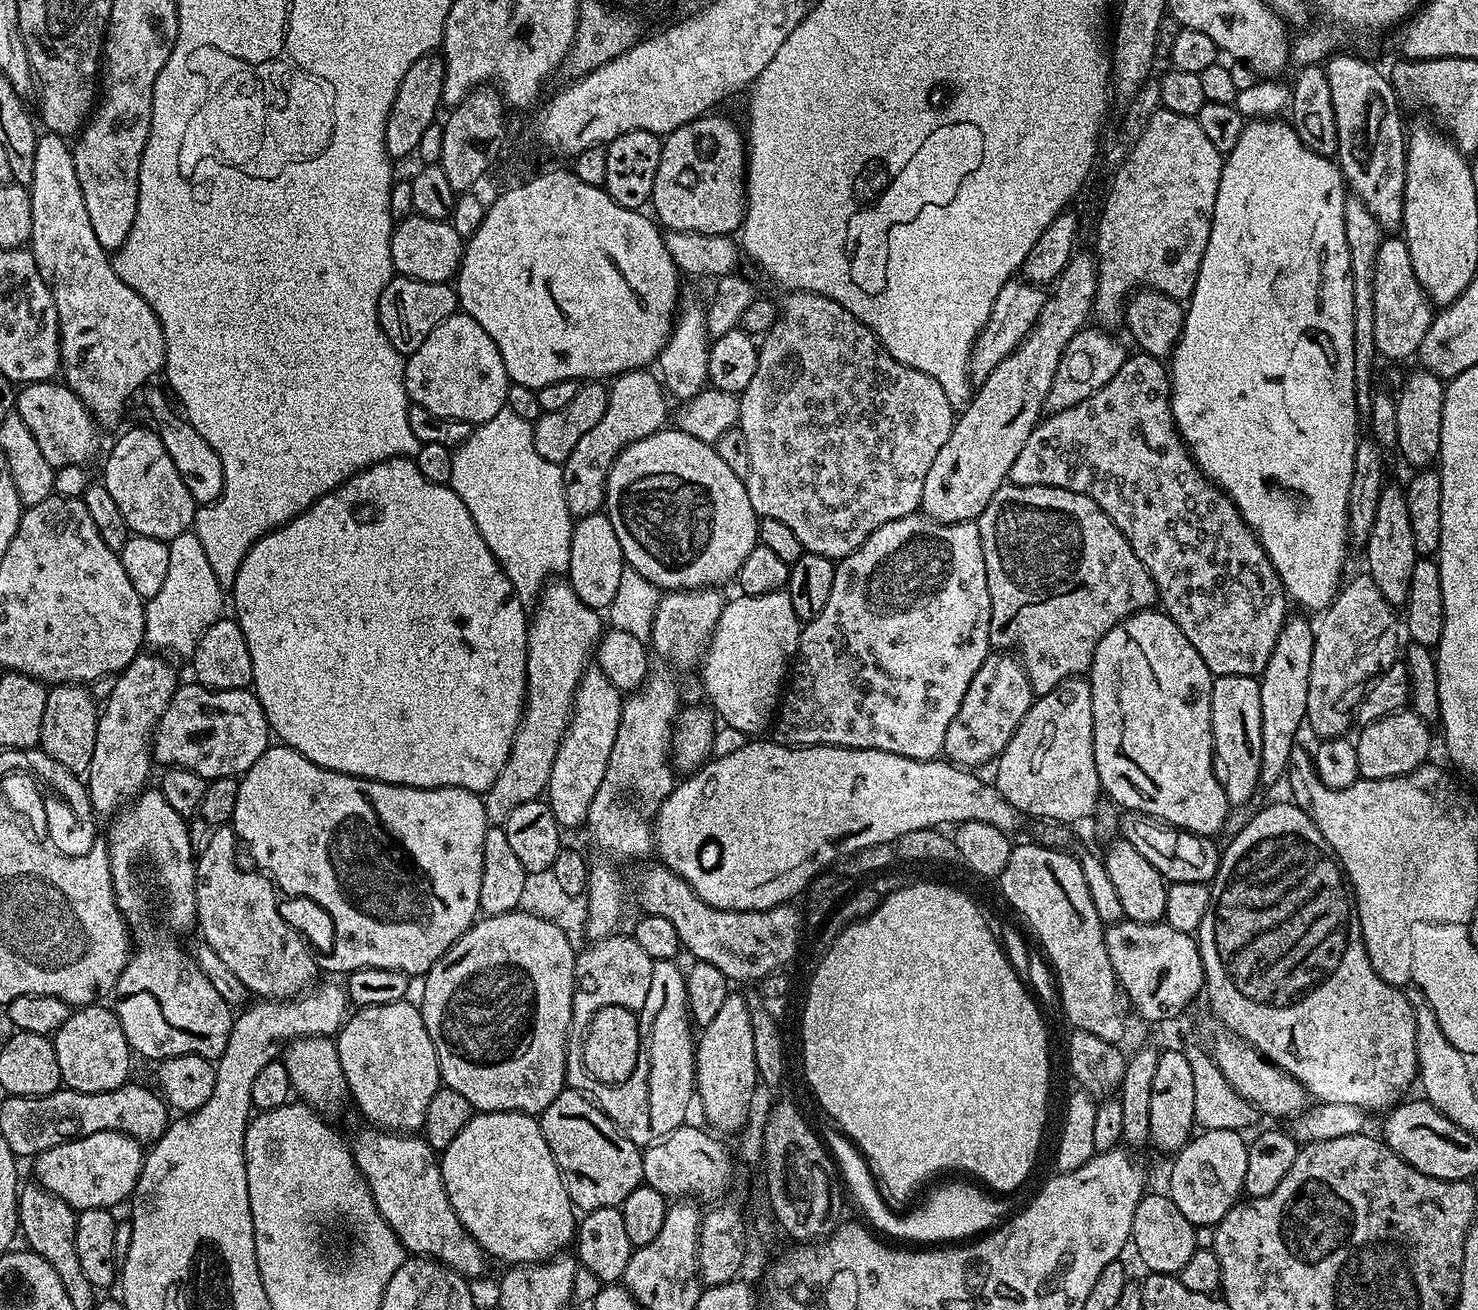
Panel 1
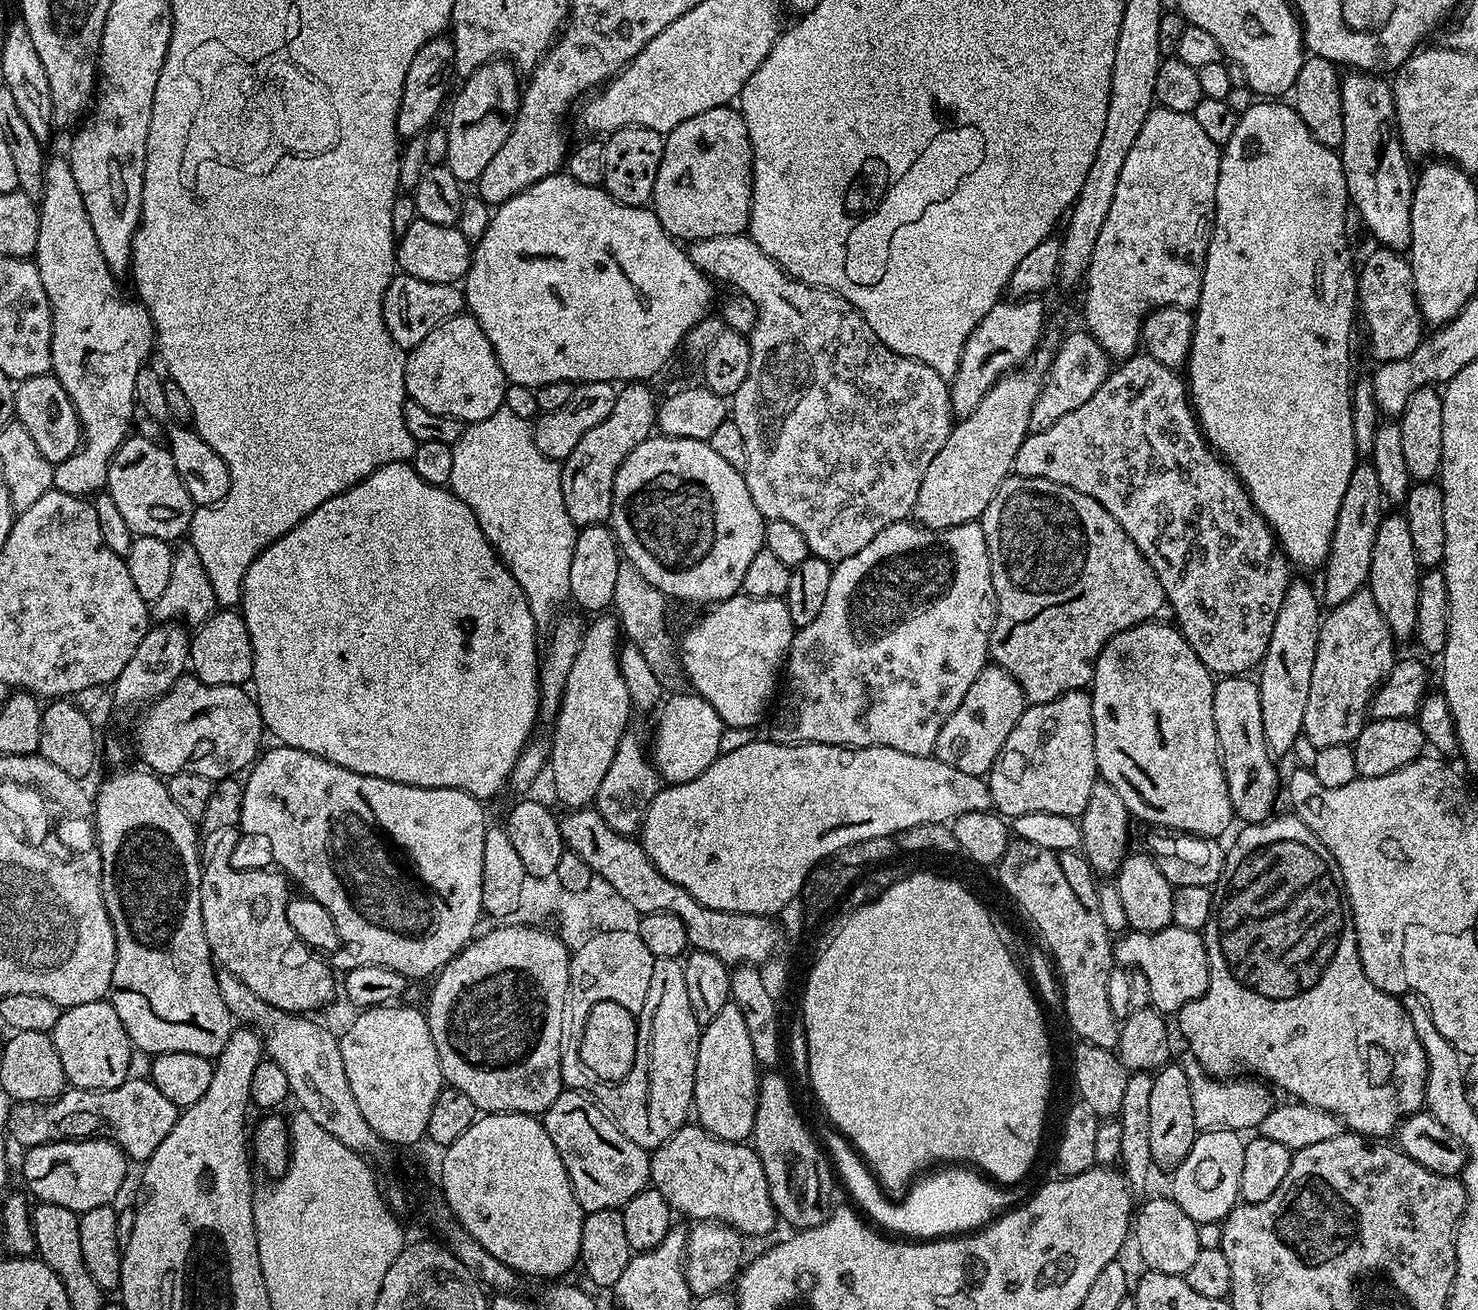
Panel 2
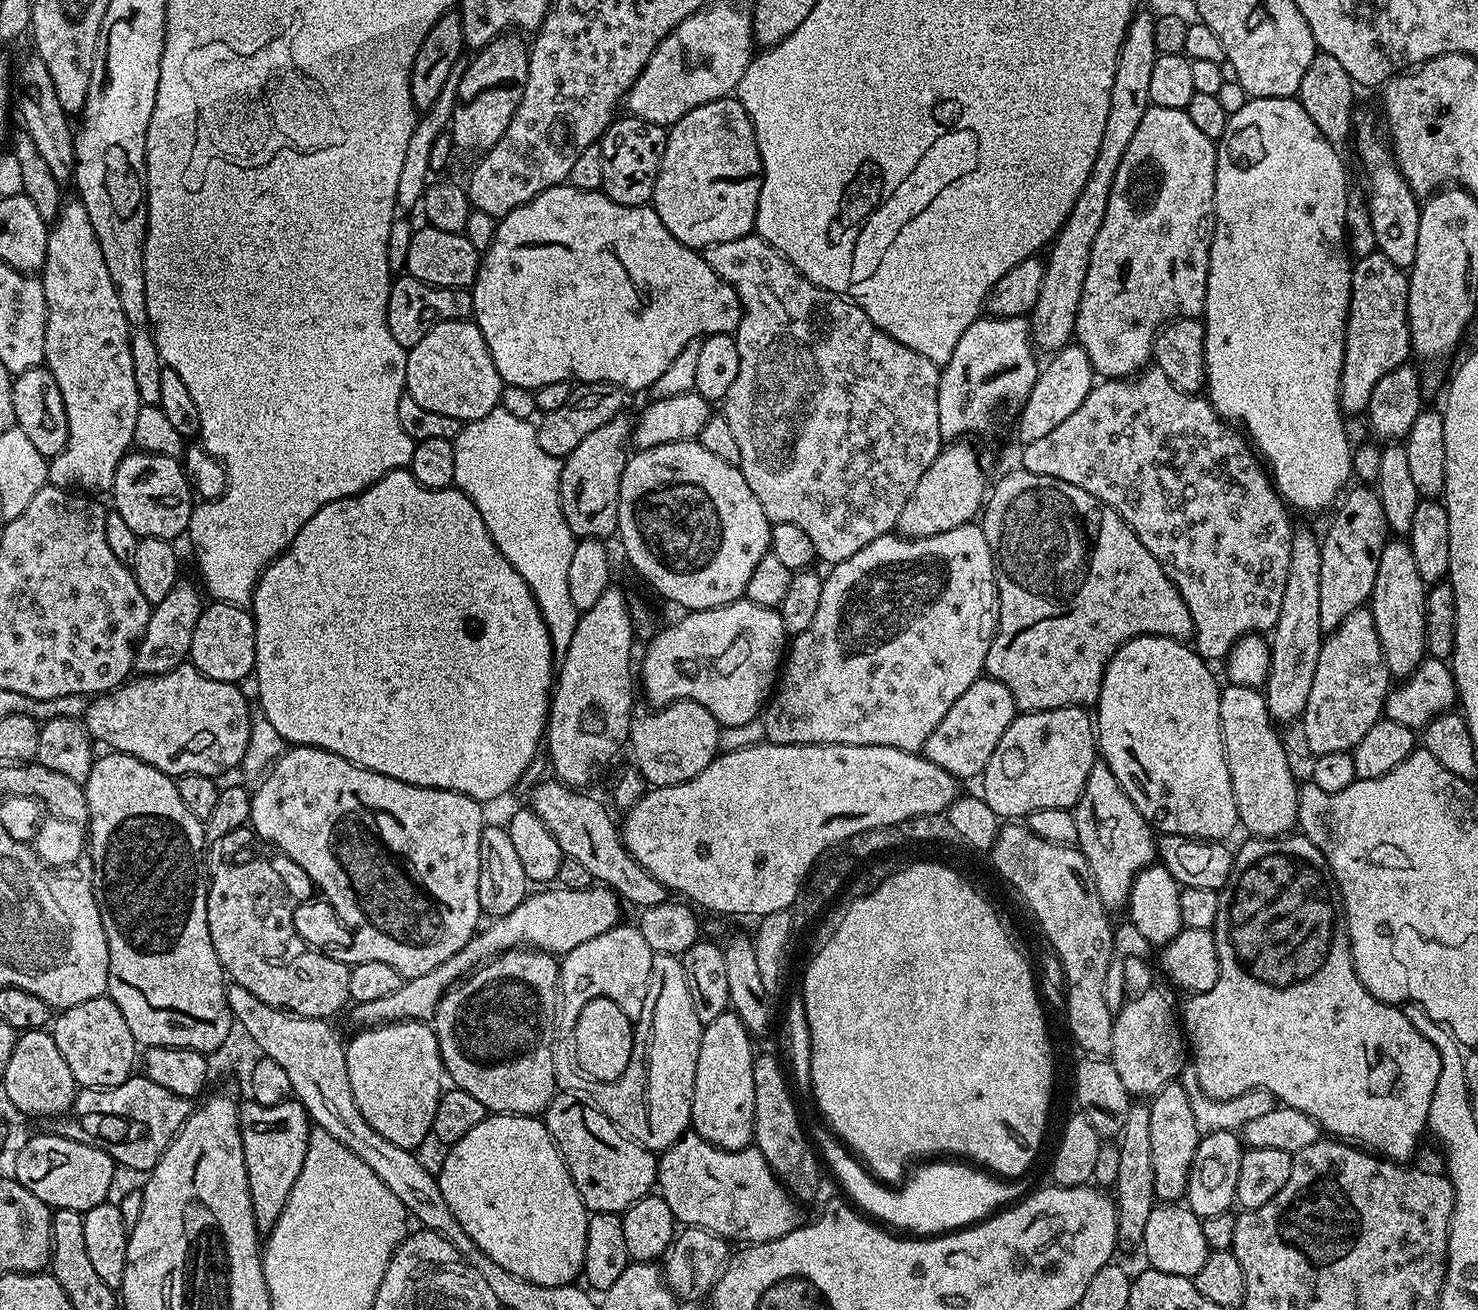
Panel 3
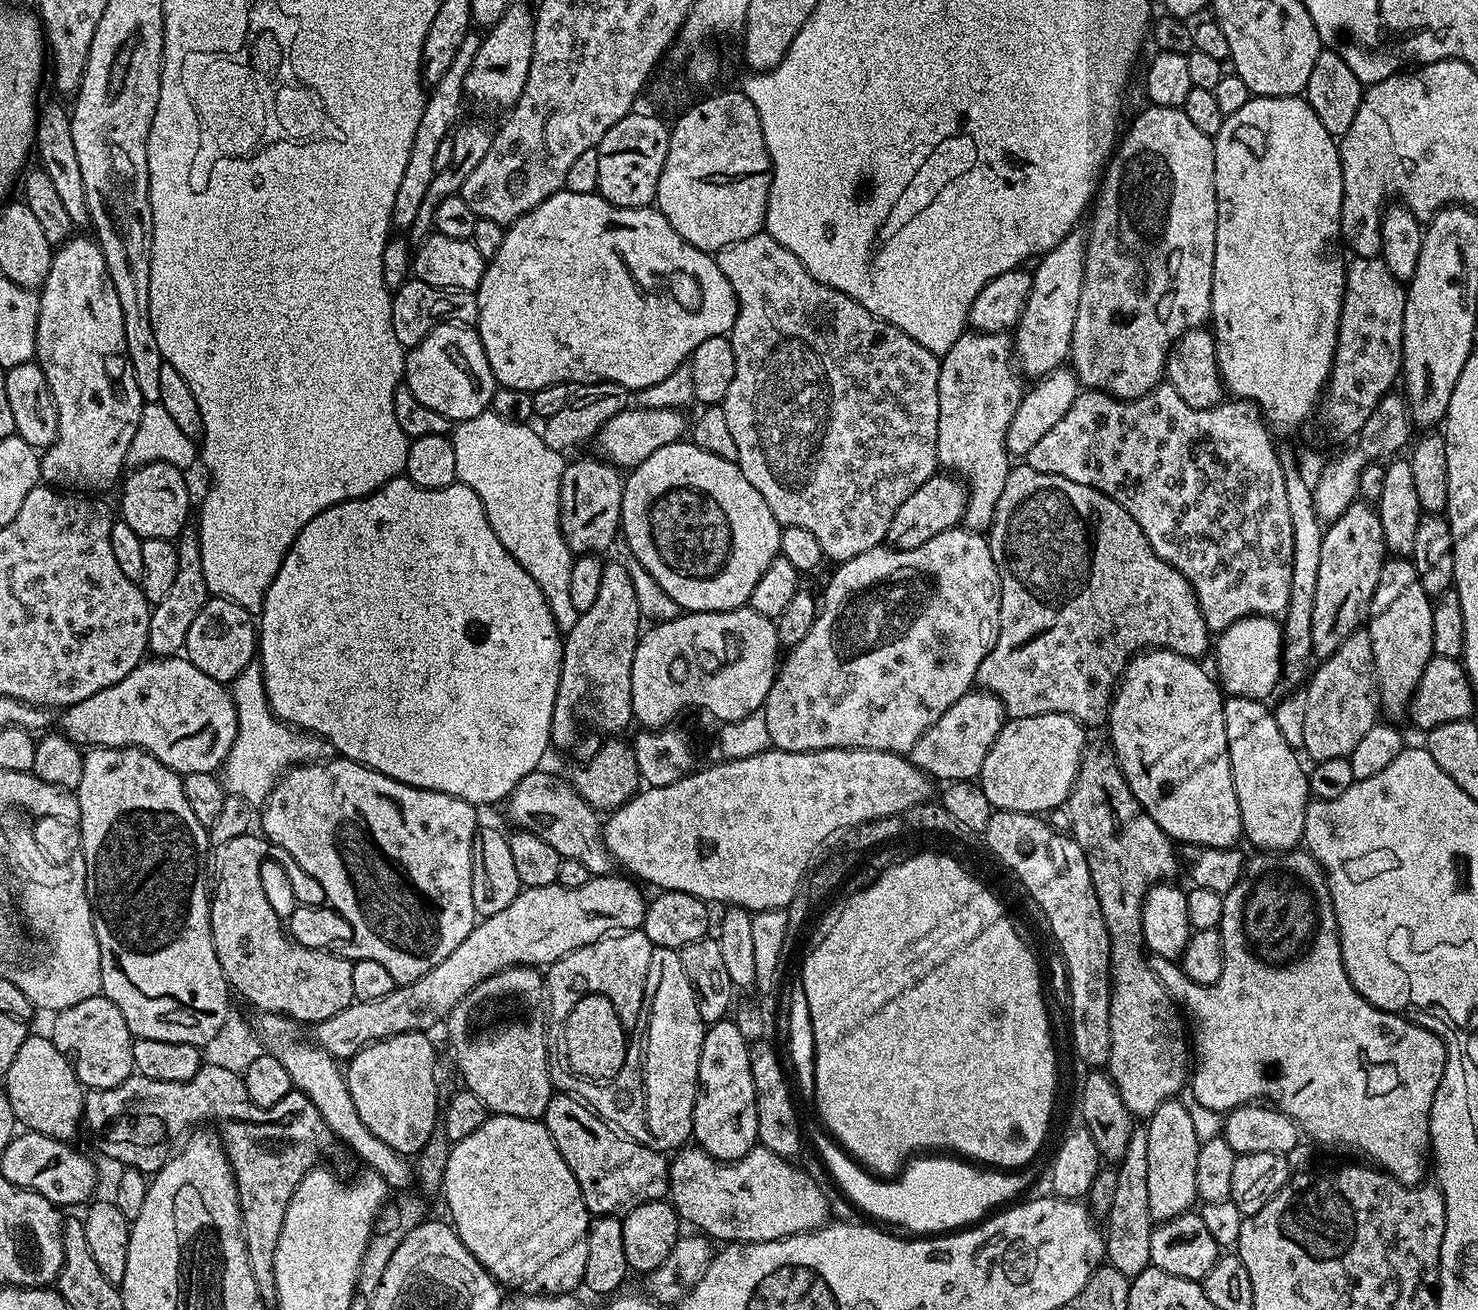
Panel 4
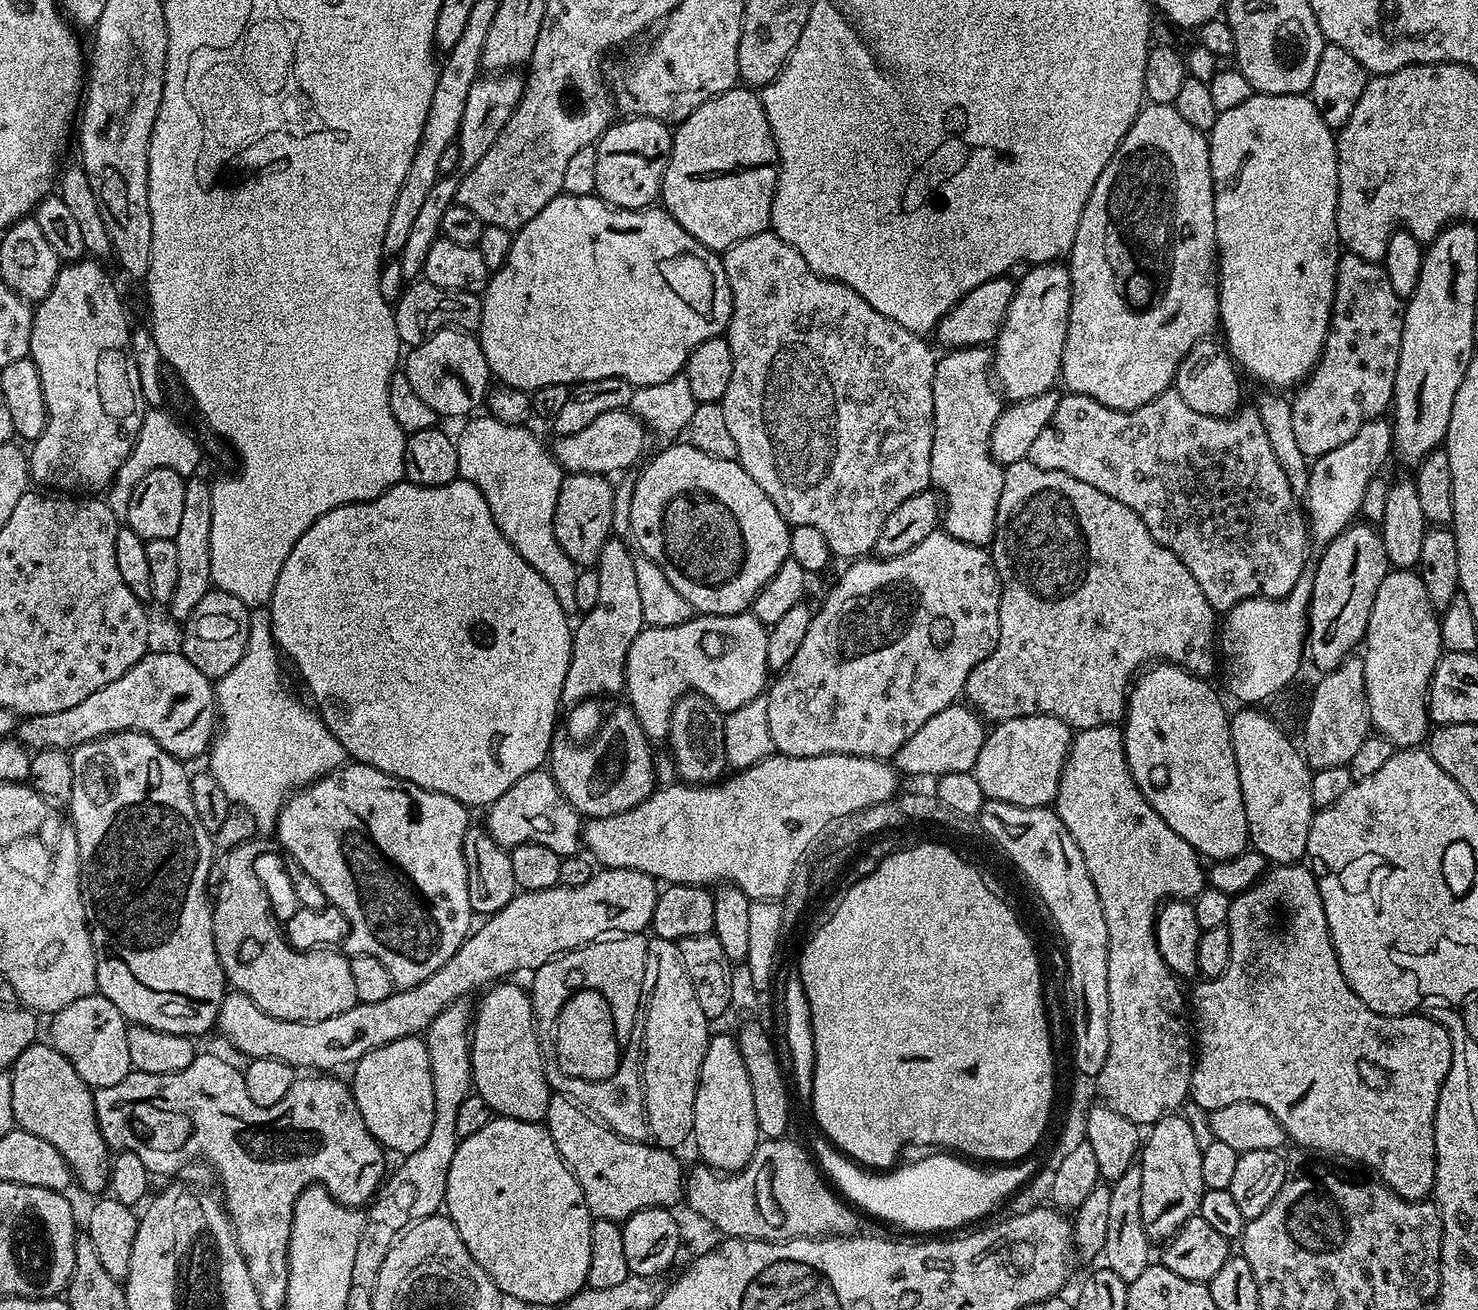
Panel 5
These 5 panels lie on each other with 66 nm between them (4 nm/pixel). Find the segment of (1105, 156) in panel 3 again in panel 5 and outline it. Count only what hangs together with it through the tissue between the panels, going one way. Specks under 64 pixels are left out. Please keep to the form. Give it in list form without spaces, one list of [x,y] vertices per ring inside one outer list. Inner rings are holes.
[[[1053,262],[1037,264],[1025,272],[1028,273],[1021,280],[1015,281],[1016,293],[1010,302],[1010,310],[1006,310],[1002,330],[994,341],[992,358],[995,383],[1002,389],[1003,395],[1012,402],[1038,398],[1040,394],[1051,392],[1057,387],[1056,384],[1061,379],[1062,350],[1066,346],[1066,326],[1070,322],[1072,282],[1067,267],[1063,263]]]

